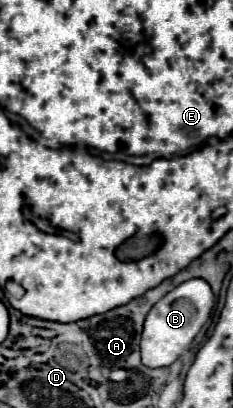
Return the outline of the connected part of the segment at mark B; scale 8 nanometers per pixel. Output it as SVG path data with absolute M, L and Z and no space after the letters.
M190 279L174 287L146 315L142 341L140 341L142 363L146 367L172 365L182 355L182 351L192 343L192 339L198 335L198 331L210 317L212 307L214 307L214 295L212 295L210 285L204 279Z

